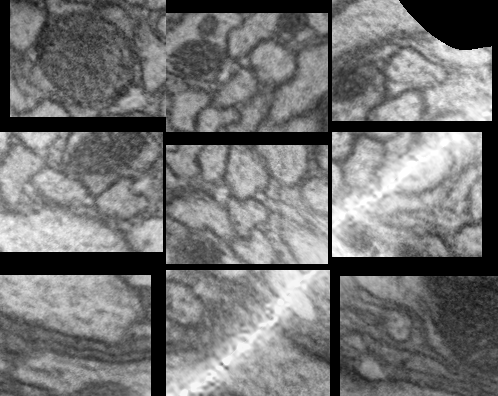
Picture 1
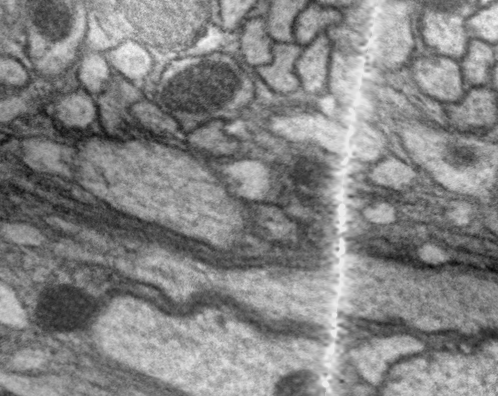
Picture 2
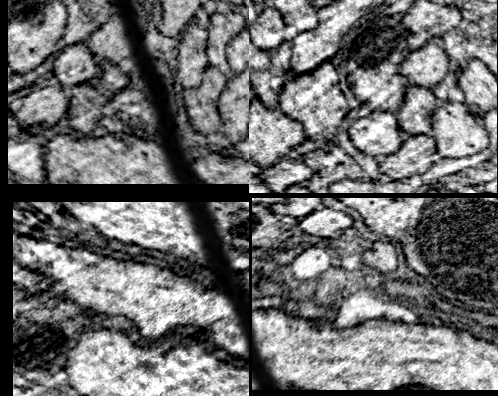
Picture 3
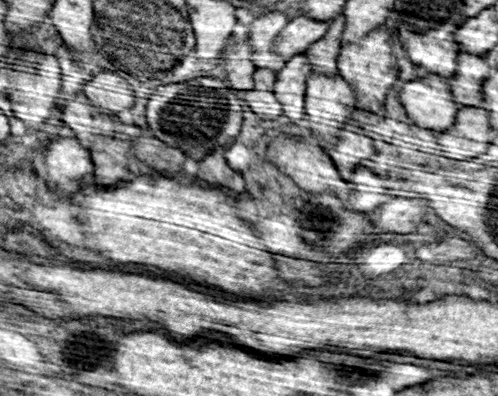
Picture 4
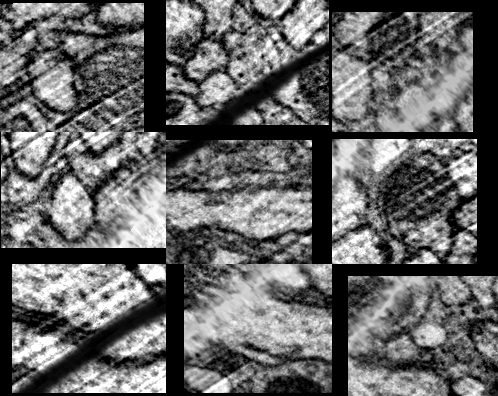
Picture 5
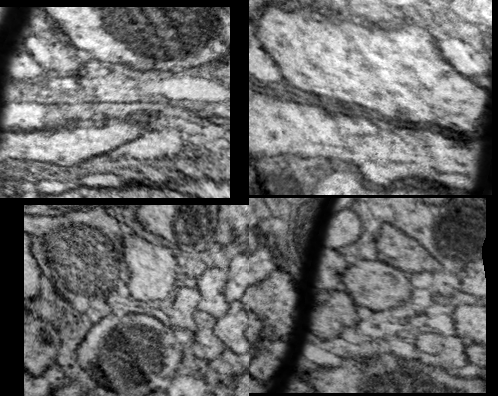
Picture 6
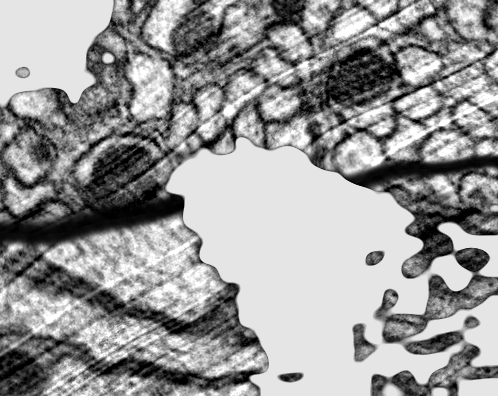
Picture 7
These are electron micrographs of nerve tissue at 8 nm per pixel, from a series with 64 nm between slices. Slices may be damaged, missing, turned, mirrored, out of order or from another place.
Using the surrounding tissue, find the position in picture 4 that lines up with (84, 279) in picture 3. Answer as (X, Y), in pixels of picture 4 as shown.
(98, 294)

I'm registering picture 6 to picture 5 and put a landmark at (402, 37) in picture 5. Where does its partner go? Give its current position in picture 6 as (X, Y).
(205, 223)

